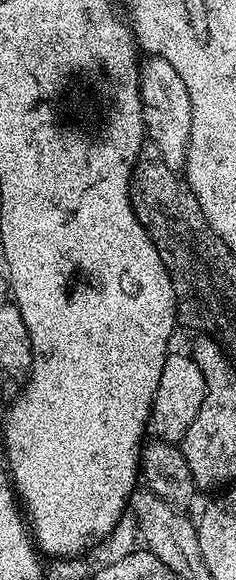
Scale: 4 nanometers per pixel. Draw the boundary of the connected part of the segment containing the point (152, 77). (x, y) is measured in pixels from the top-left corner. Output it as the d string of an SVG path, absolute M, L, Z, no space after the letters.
M158 55L147 58L140 66L140 98L144 108L144 132L147 140L156 144L159 160L172 168L173 171L183 170L186 151L188 150L188 140L190 139L190 119L194 116L194 111L190 107L190 93L186 91L186 83L182 83L182 78L178 76L178 71L166 63Z

